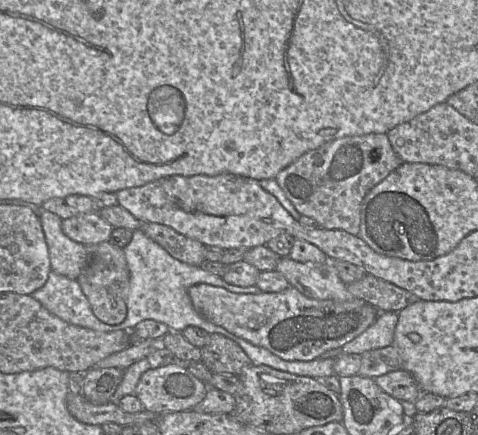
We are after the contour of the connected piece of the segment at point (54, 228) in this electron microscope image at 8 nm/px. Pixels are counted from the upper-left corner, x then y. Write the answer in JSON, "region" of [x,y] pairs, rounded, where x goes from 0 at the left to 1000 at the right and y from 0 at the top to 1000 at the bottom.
{"region":[[[90,483],[82,492],[103,577],[107,623],[144,641],[161,644],[190,593],[190,568],[161,559],[130,531],[130,503]]]}

